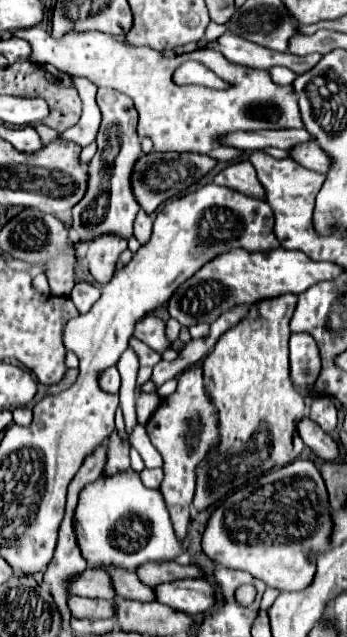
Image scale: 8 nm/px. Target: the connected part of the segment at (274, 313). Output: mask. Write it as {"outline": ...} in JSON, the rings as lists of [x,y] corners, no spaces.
{"outline":[[[283,294],[277,298],[255,302],[249,308],[247,316],[237,326],[227,330],[223,338],[219,338],[213,352],[207,354],[207,358],[201,364],[207,392],[221,416],[221,444],[217,450],[209,454],[207,464],[201,466],[201,474],[197,474],[199,480],[193,500],[193,506],[197,510],[205,510],[213,502],[247,484],[251,478],[287,466],[301,454],[305,446],[299,434],[295,434],[295,418],[305,414],[305,398],[289,380],[289,320],[293,316],[295,306],[297,294]]]}

